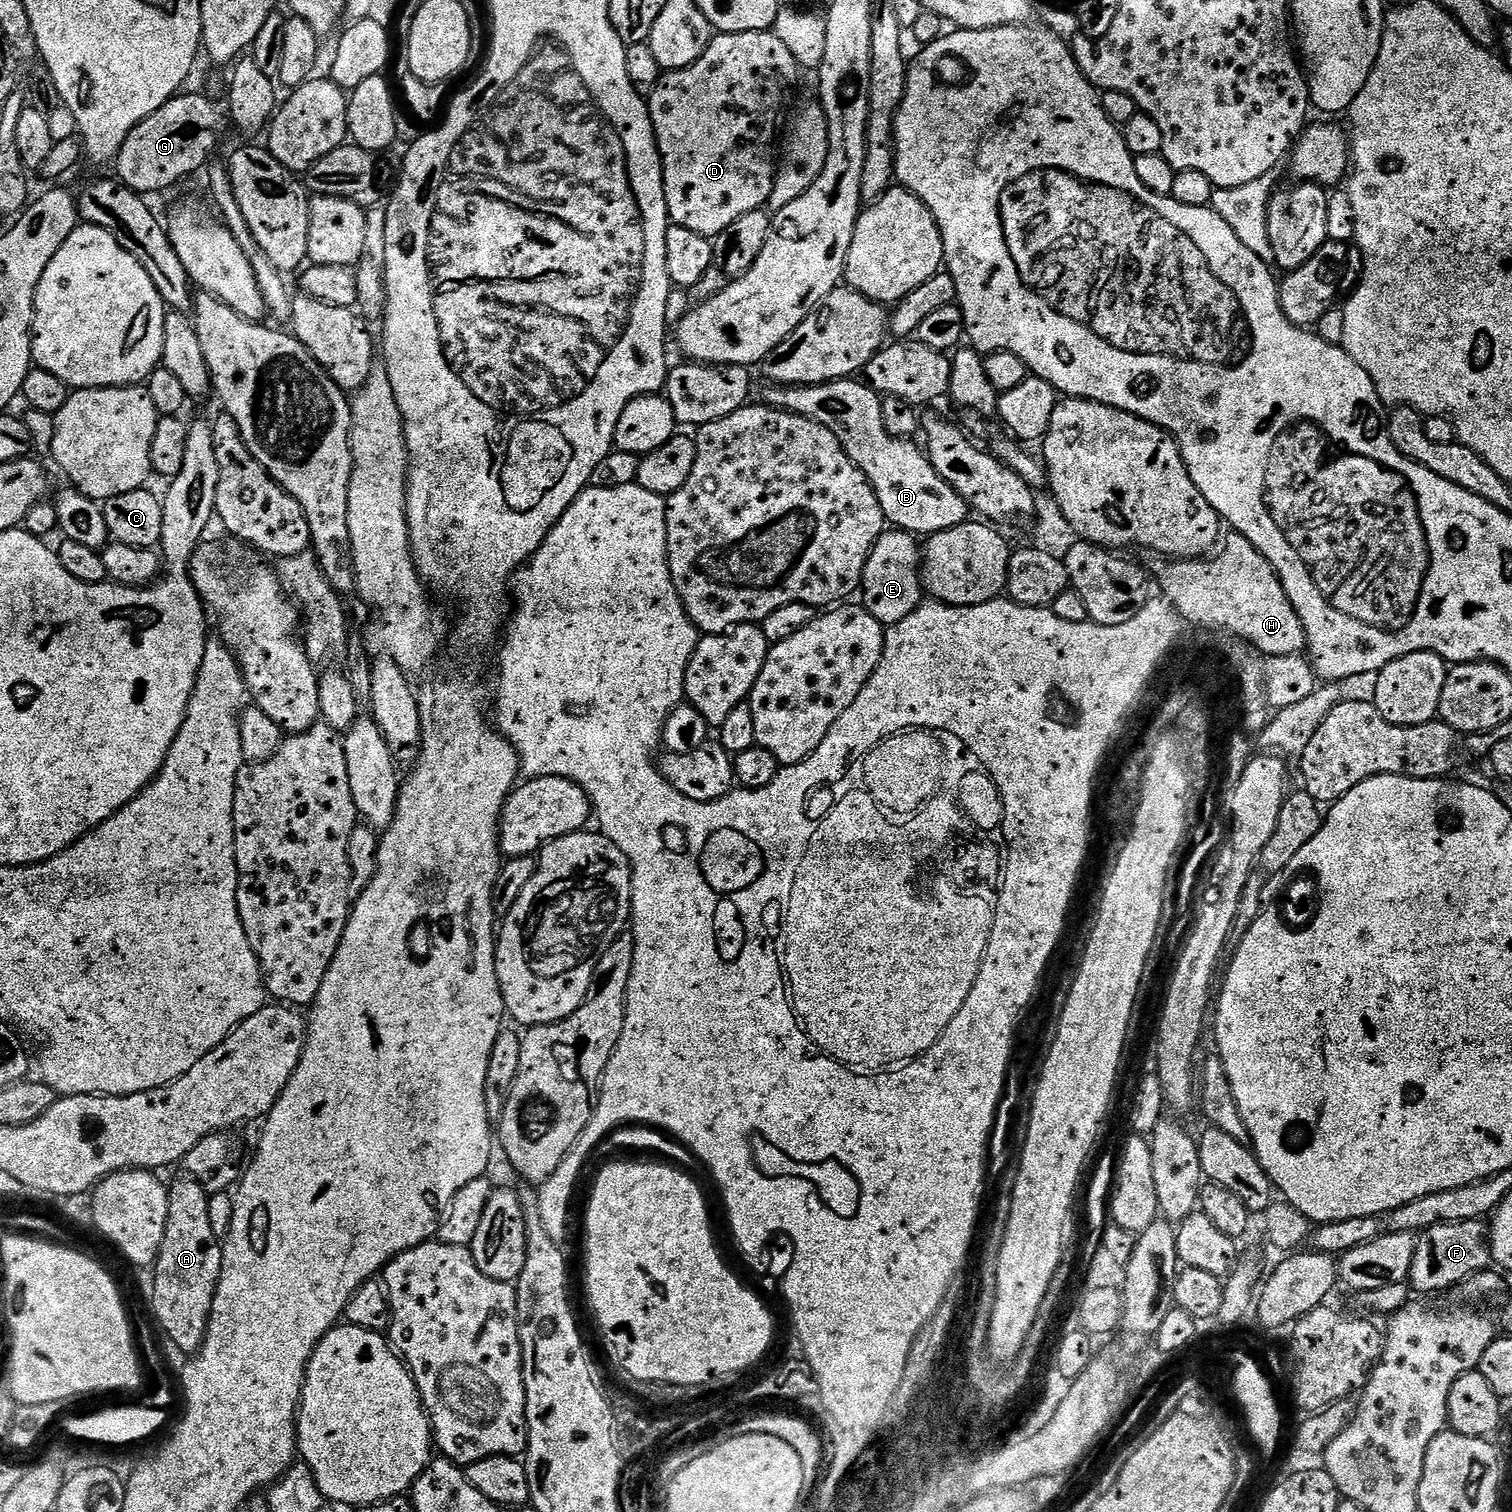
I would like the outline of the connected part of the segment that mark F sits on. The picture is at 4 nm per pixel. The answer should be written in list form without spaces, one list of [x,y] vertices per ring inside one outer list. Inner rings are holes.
[[[1483,1219],[1435,1224],[1419,1233],[1408,1280],[1415,1291],[1417,1288],[1420,1292],[1444,1292],[1455,1284],[1463,1285],[1479,1272],[1489,1271],[1492,1263],[1490,1228]]]

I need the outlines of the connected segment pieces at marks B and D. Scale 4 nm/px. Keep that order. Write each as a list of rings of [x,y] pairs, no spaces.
[[[849,378],[799,386],[769,383],[764,387],[768,388],[762,389],[760,396],[758,392],[759,403],[810,418],[826,426],[826,430],[830,430],[830,434],[842,442],[842,450],[846,450],[862,474],[866,474],[878,498],[878,506],[882,506],[884,519],[893,529],[913,534],[931,534],[950,530],[969,519],[967,502],[957,494],[954,486],[950,486],[950,482],[940,477],[938,470],[934,470],[925,449],[919,443],[916,445],[915,439],[900,439],[887,432],[883,425],[882,397],[867,383]]]
[[[772,30],[767,32],[743,32],[742,34],[713,35],[710,46],[694,62],[685,68],[668,70],[661,75],[656,91],[647,97],[648,113],[652,115],[652,125],[656,131],[656,145],[660,148],[660,158],[664,161],[664,189],[666,190],[666,206],[668,218],[672,224],[686,226],[686,230],[694,230],[694,234],[702,234],[715,238],[730,222],[742,218],[742,214],[761,211],[767,205],[772,187],[776,181],[776,166],[778,163],[778,128],[776,123],[780,120],[780,111],[784,108],[784,95],[796,84],[796,79],[802,75],[802,69],[785,43],[778,38]]]

